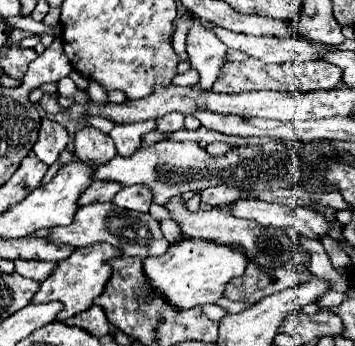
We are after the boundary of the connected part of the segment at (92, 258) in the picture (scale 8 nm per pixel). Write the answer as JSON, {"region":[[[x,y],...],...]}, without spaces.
{"region":[[[103,242],[103,244],[91,244],[91,246],[83,246],[83,248],[75,248],[75,252],[67,258],[61,260],[57,264],[57,270],[41,284],[41,288],[35,292],[33,302],[51,302],[51,300],[61,300],[65,304],[65,308],[57,314],[57,320],[67,320],[77,312],[87,310],[93,300],[103,292],[107,278],[111,278],[111,258],[117,258],[121,252],[119,248],[113,248],[111,244]]]}

